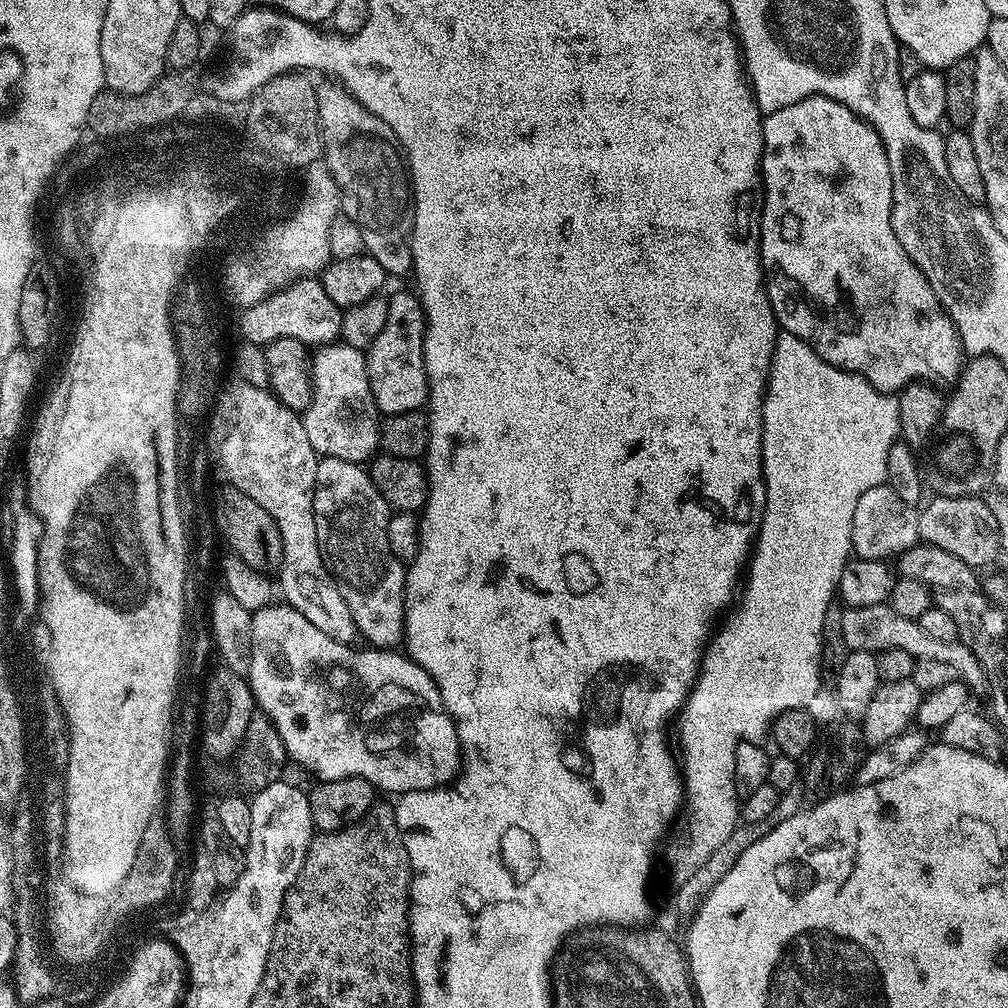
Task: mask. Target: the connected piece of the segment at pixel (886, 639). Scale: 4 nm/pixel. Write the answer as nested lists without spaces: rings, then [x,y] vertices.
[[[885,602],[878,606],[858,606],[844,608],[842,614],[842,638],[846,638],[849,652],[885,652],[886,650],[906,650],[914,659],[934,658],[938,662],[947,662],[954,666],[957,677],[970,686],[973,697],[987,697],[990,692],[990,681],[987,670],[982,662],[968,649],[961,640],[942,642],[930,638],[926,630],[922,630],[919,620],[911,620],[894,610],[891,603]]]

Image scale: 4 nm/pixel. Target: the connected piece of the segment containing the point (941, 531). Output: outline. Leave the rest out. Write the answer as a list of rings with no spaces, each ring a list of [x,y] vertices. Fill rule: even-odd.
[[[933,495],[931,499],[918,512],[920,540],[938,550],[946,550],[946,554],[954,554],[961,565],[973,570],[994,563],[996,556],[1001,555],[1000,531],[987,499],[980,496],[938,495]]]

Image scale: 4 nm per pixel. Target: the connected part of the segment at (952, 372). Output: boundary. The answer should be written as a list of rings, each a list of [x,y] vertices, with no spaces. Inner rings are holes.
[[[813,98],[811,100],[803,100],[802,102],[794,102],[794,106],[786,106],[782,110],[774,110],[767,113],[763,117],[764,121],[764,153],[760,159],[760,175],[762,177],[762,187],[764,189],[764,207],[760,210],[760,267],[766,270],[766,287],[768,290],[768,301],[774,310],[779,327],[783,331],[794,334],[802,342],[806,342],[817,352],[826,363],[835,368],[841,368],[844,372],[855,372],[857,376],[863,378],[866,382],[870,382],[876,387],[877,393],[880,394],[896,394],[900,389],[913,382],[927,382],[933,386],[955,385],[959,380],[962,371],[962,365],[966,360],[966,353],[963,344],[960,343],[960,332],[956,328],[956,324],[944,311],[944,307],[940,305],[940,300],[930,291],[928,279],[922,275],[919,268],[913,265],[910,254],[904,252],[904,247],[896,243],[896,235],[890,226],[890,177],[888,175],[888,159],[886,158],[886,150],[880,147],[880,139],[876,132],[872,131],[872,127],[865,124],[860,117],[855,116],[850,109],[842,106],[842,102],[837,100],[825,100],[823,98]]]

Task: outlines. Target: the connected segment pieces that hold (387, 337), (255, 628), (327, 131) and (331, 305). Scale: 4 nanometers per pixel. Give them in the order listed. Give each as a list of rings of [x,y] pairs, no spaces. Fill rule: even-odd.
[[[415,291],[396,292],[388,296],[388,313],[386,314],[386,326],[382,326],[382,330],[378,333],[378,338],[374,338],[374,342],[366,350],[366,359],[368,361],[368,381],[370,382],[370,390],[374,394],[374,402],[377,409],[384,416],[393,416],[394,414],[402,414],[403,412],[421,411],[428,403],[428,375],[426,374],[426,366],[424,365],[424,307],[420,305],[420,297]]]
[[[271,602],[252,613],[252,661],[246,673],[246,679],[252,688],[252,697],[256,700],[256,707],[263,715],[270,718],[270,722],[280,732],[284,743],[285,753],[296,764],[301,764],[308,772],[316,775],[317,781],[337,780],[338,778],[366,778],[373,788],[381,793],[393,792],[425,792],[431,788],[442,788],[455,781],[460,770],[460,743],[456,733],[456,722],[444,711],[444,703],[435,682],[413,662],[411,656],[400,650],[381,650],[371,646],[364,646],[361,652],[355,652],[345,641],[330,638],[330,634],[322,634],[314,622],[302,618],[298,610],[294,610],[287,602]]]
[[[340,82],[320,84],[316,90],[318,118],[320,119],[320,143],[322,159],[330,170],[340,191],[340,212],[360,228],[364,239],[364,252],[384,268],[389,277],[412,272],[412,213],[414,201],[410,187],[410,172],[405,157],[398,147],[394,130],[378,118]]]
[[[296,278],[291,282],[285,283],[279,290],[273,291],[264,297],[263,300],[257,300],[247,309],[241,312],[238,325],[245,341],[256,343],[261,346],[267,346],[271,340],[278,338],[298,338],[305,346],[318,346],[322,343],[331,343],[335,341],[340,334],[342,326],[342,310],[326,294],[323,283],[316,278]]]

